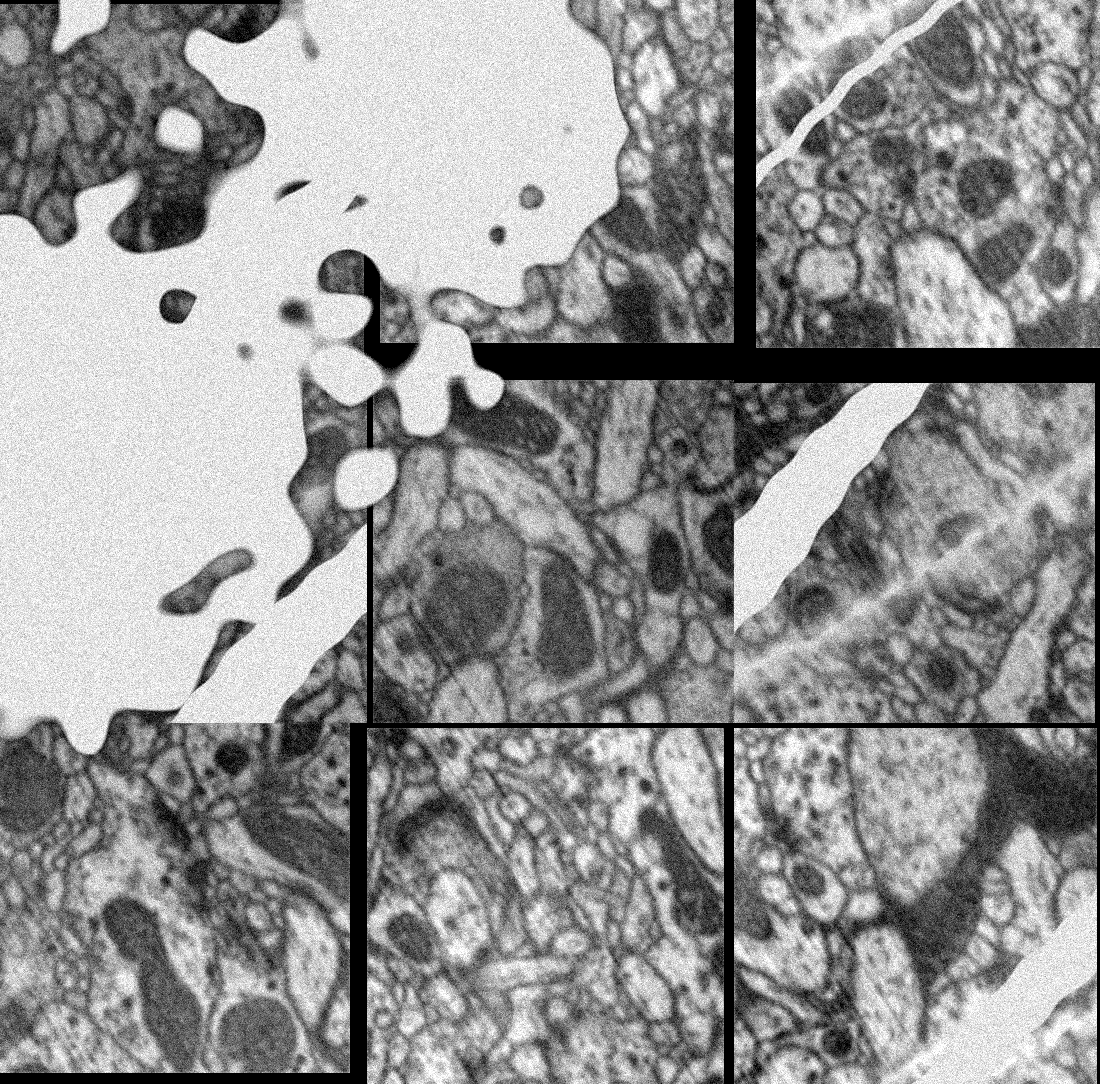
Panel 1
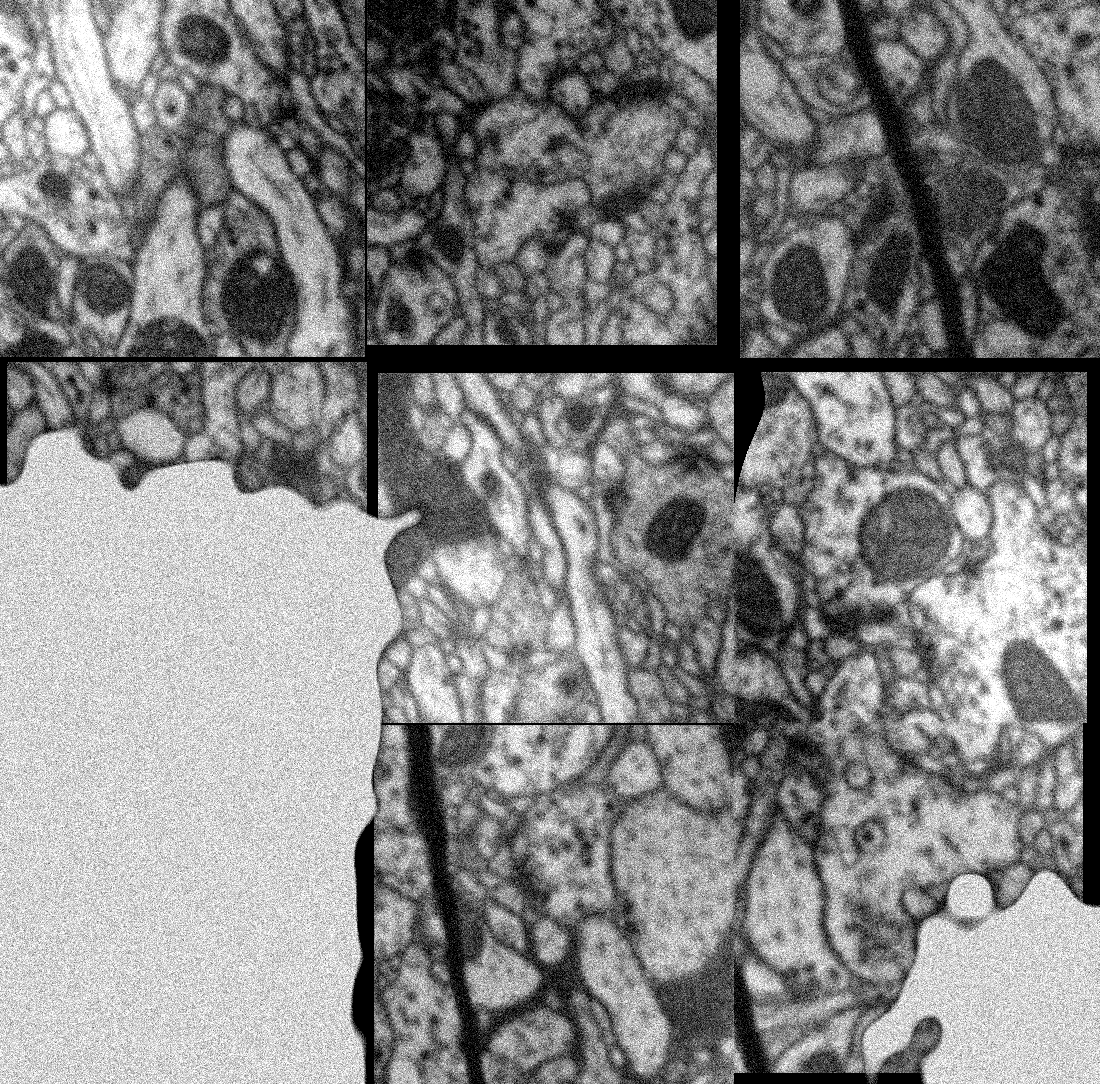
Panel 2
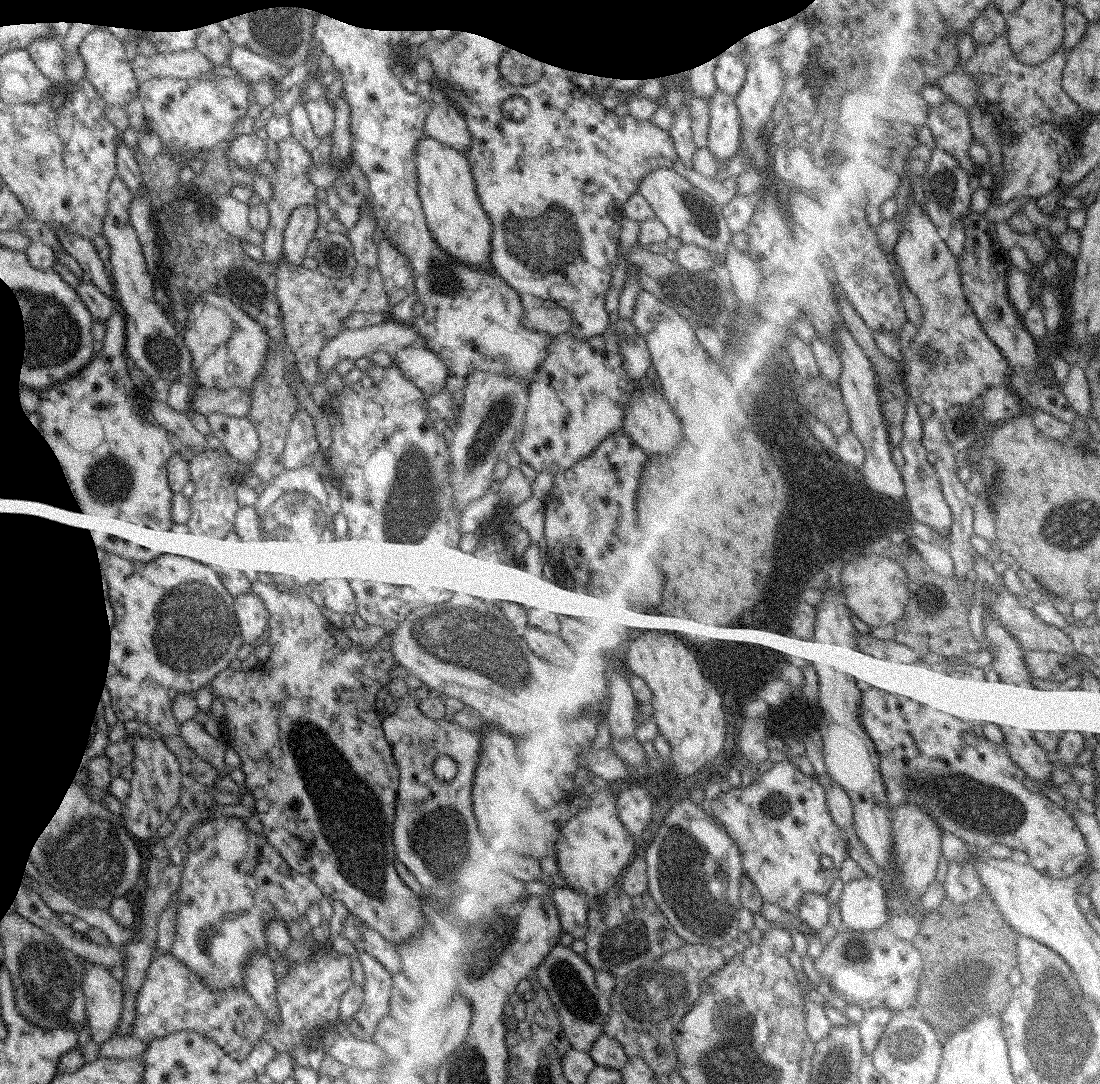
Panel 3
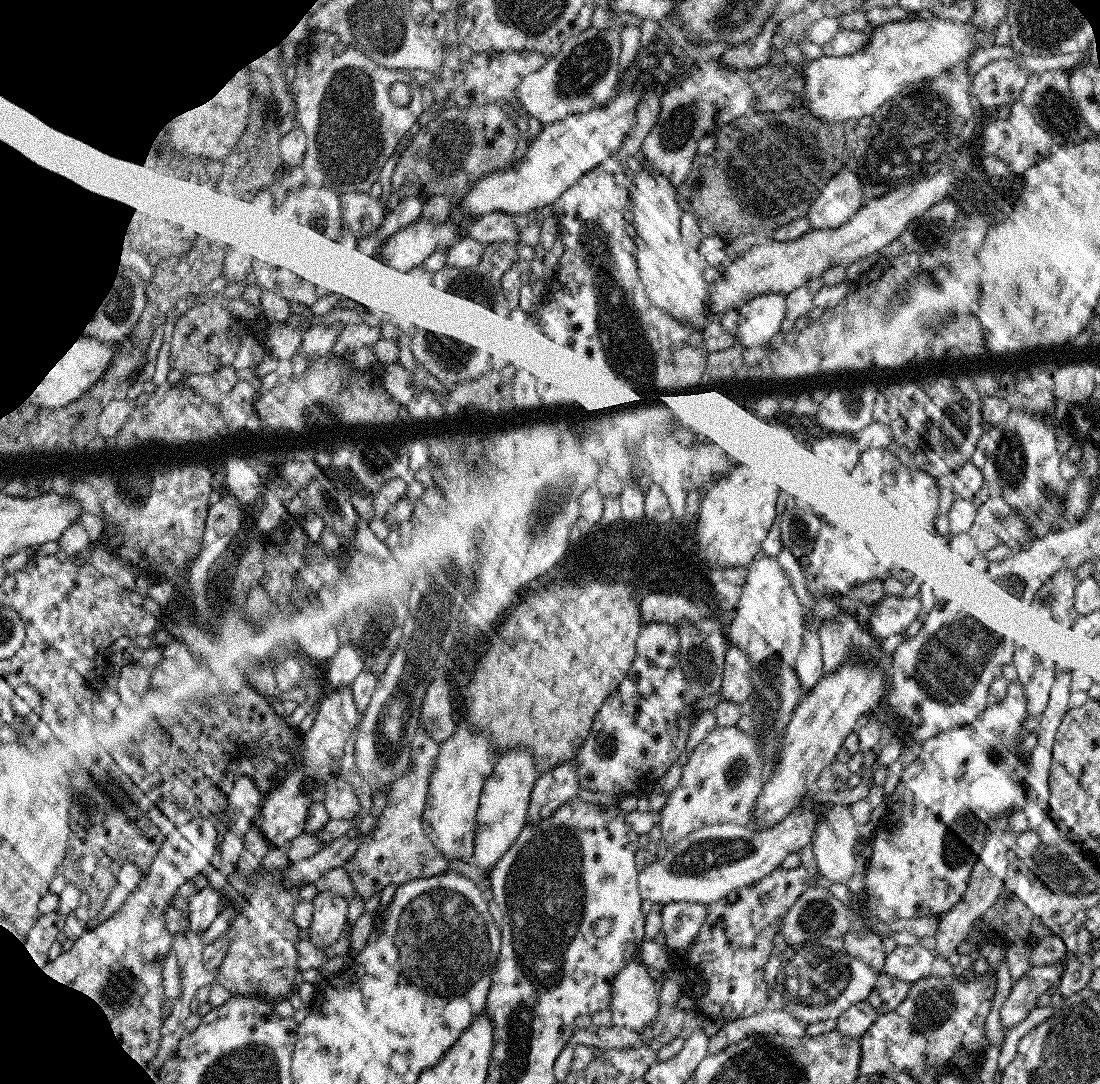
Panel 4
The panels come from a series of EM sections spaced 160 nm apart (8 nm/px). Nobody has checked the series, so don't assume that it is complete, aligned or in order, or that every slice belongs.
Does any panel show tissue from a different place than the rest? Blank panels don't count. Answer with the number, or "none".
none

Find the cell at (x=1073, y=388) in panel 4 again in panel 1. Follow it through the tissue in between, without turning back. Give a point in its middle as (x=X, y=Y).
(x=807, y=211)

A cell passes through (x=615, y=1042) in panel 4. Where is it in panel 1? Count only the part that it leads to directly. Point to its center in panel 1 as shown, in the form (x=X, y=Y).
(x=641, y=915)

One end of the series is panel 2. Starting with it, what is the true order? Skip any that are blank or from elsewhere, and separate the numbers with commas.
2, 3, 1, 4

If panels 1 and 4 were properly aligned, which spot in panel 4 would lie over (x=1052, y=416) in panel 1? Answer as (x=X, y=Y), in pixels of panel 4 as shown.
(x=169, y=423)

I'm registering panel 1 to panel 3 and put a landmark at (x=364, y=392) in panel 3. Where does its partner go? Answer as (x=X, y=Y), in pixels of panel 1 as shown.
(x=610, y=1012)

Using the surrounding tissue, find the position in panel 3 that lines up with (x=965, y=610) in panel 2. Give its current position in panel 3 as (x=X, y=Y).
(x=264, y=703)

